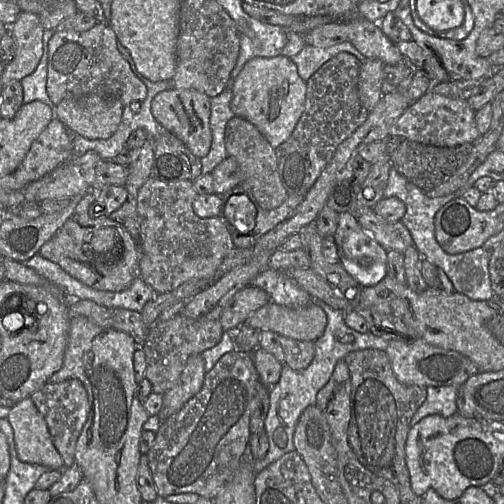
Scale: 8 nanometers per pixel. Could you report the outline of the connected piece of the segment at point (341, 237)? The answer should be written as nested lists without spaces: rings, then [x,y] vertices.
[[[352,213],[339,214],[338,227],[332,239],[337,245],[341,265],[362,287],[375,286],[387,276],[387,251],[362,229]]]

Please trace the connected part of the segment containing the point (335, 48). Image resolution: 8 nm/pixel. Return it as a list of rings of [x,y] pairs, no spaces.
[[[345,41],[327,48],[305,45],[304,48],[290,59],[295,63],[299,76],[306,82],[328,60],[340,52],[348,52],[360,62],[366,60],[350,41]]]

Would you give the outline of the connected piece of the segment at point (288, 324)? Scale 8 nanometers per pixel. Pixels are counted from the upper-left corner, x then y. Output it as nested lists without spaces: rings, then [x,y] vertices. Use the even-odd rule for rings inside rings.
[[[269,302],[253,312],[245,320],[244,325],[260,331],[273,331],[280,336],[294,340],[314,342],[324,334],[327,316],[325,311],[316,304],[309,304],[303,307],[288,307]]]

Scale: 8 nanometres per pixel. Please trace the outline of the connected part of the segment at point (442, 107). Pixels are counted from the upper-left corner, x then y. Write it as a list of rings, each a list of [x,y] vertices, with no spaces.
[[[431,90],[407,107],[391,126],[389,135],[437,147],[474,143],[481,136],[476,126],[475,111],[466,99],[446,97]]]

